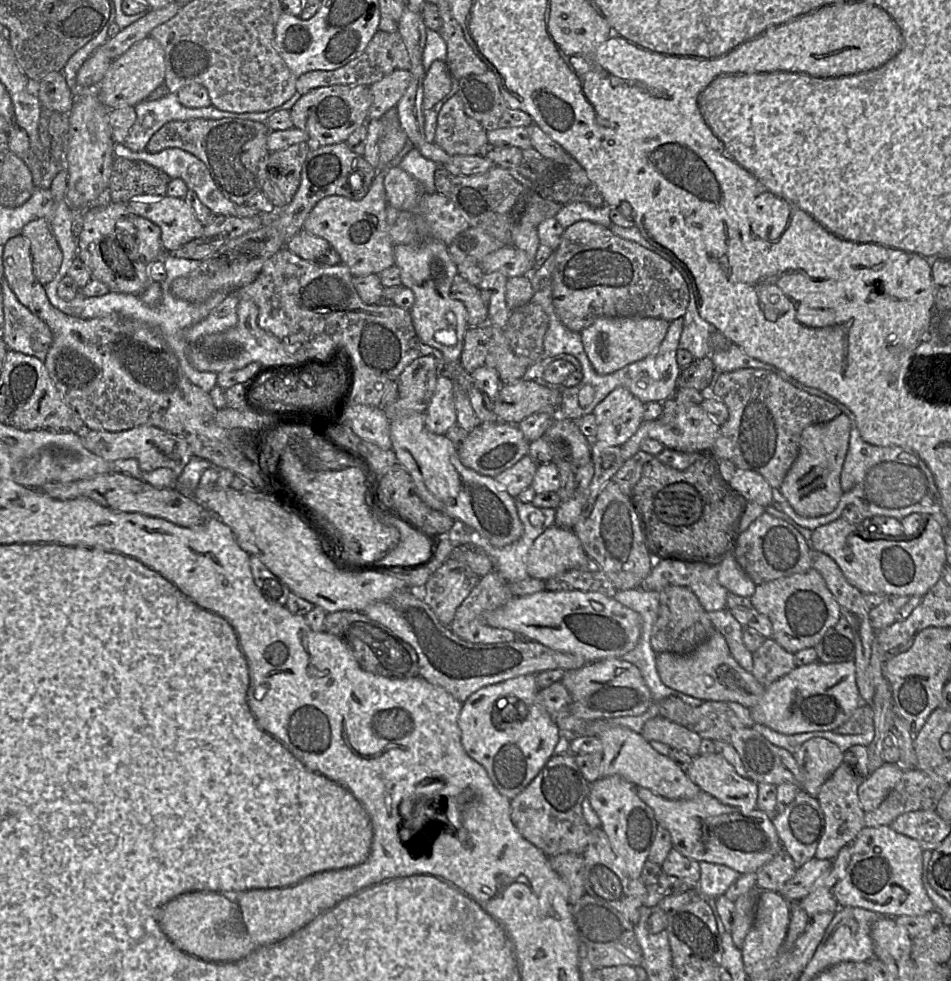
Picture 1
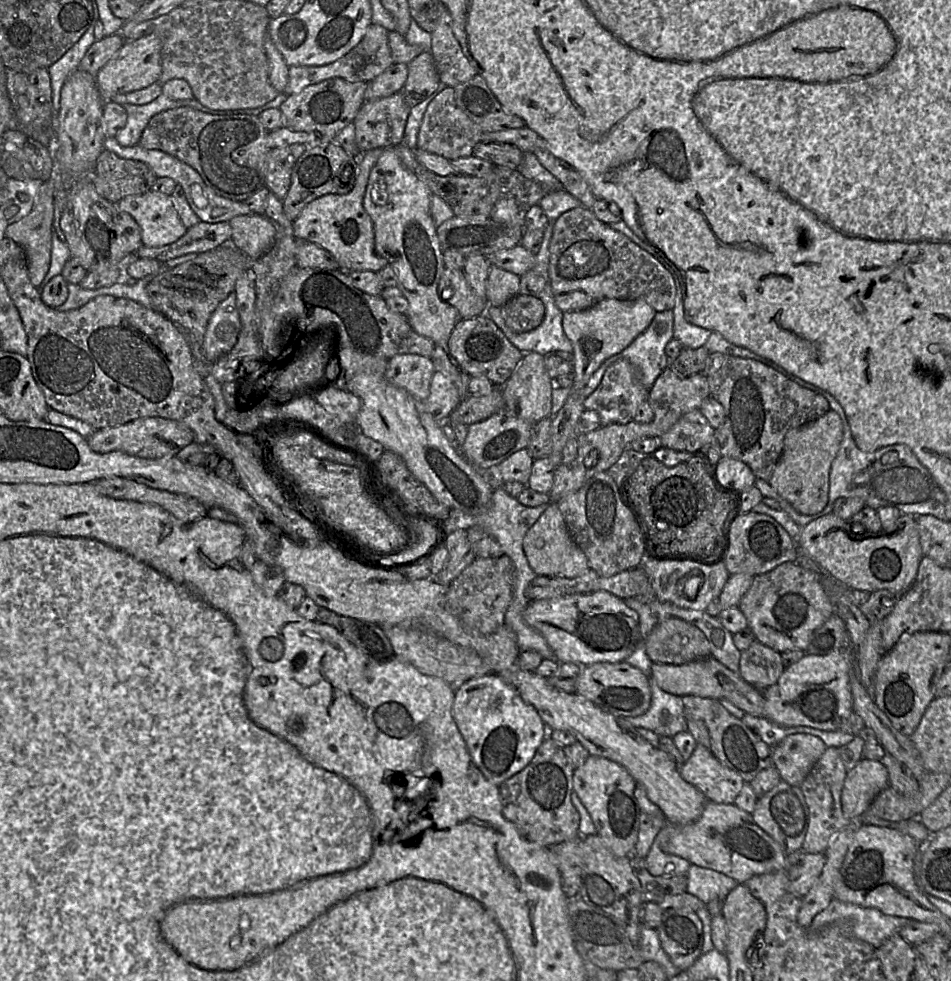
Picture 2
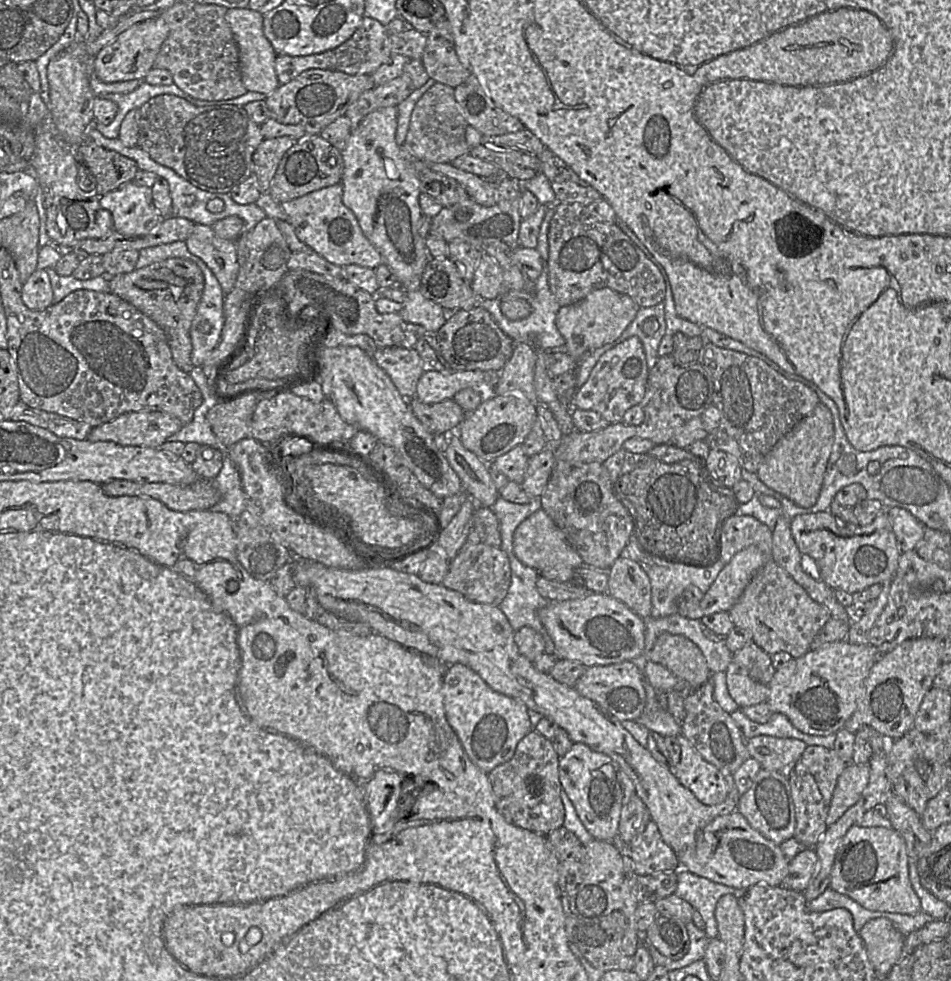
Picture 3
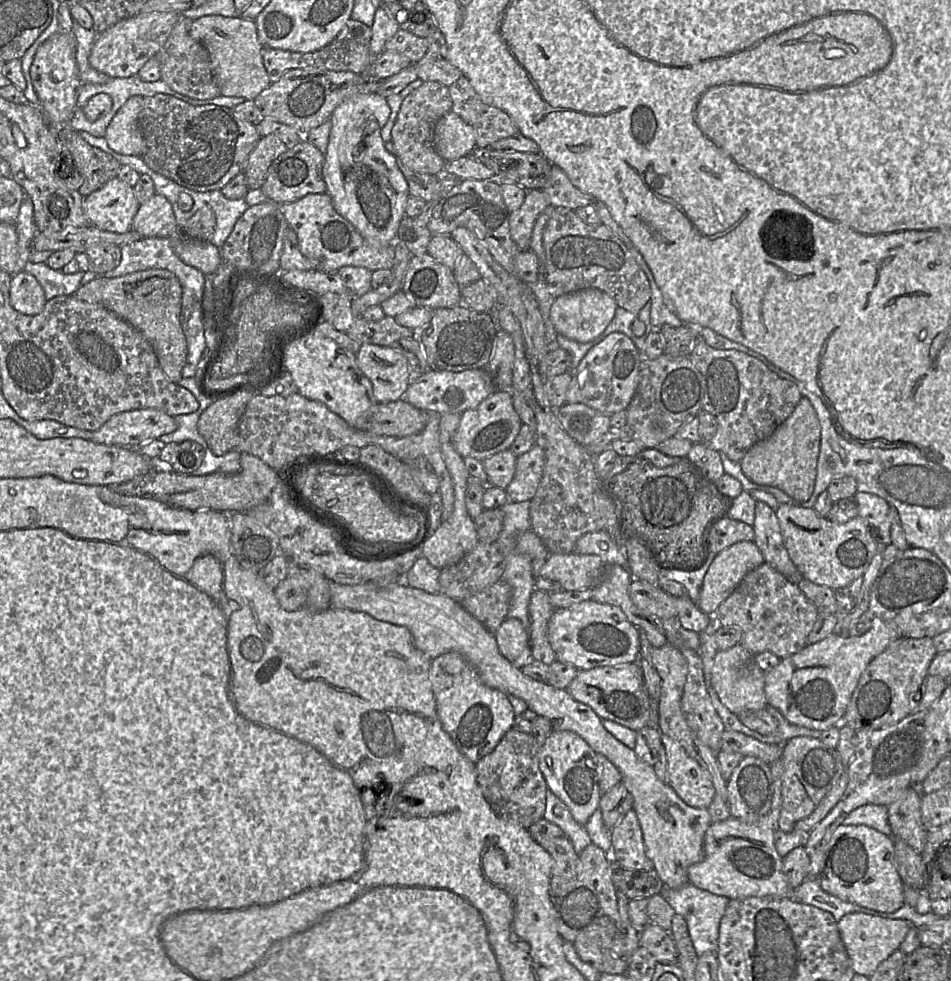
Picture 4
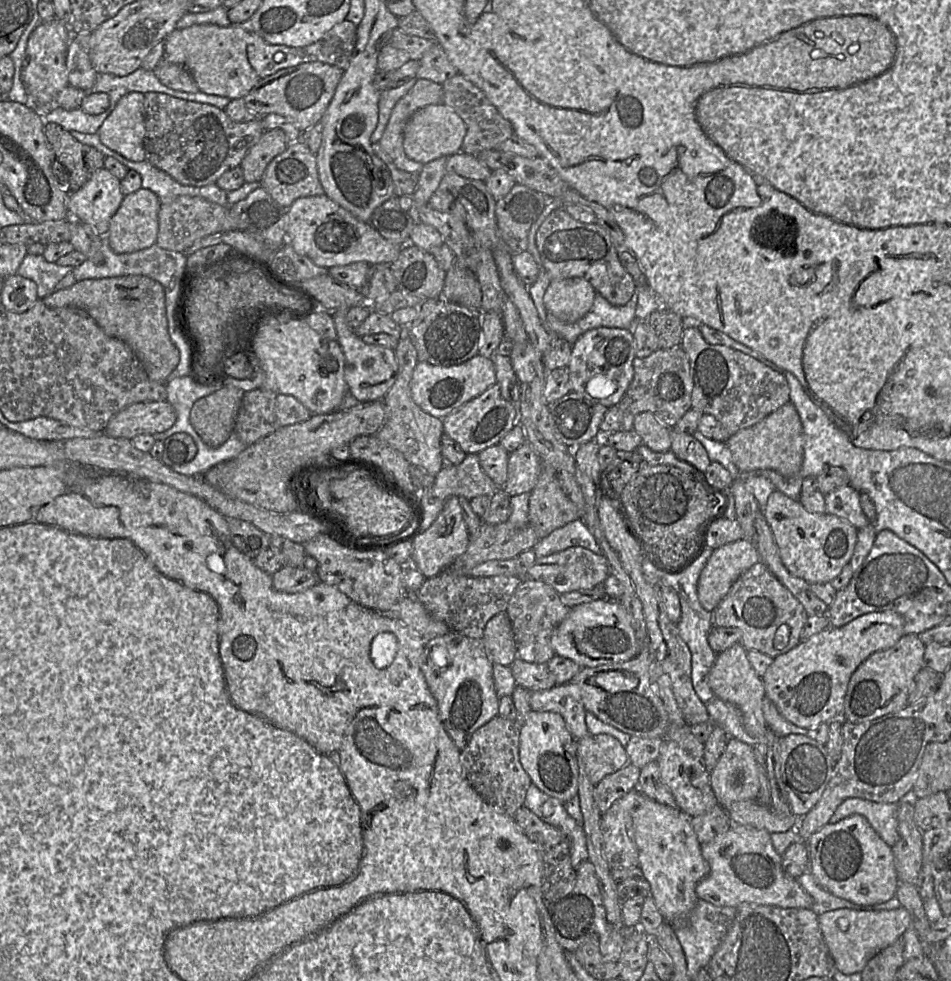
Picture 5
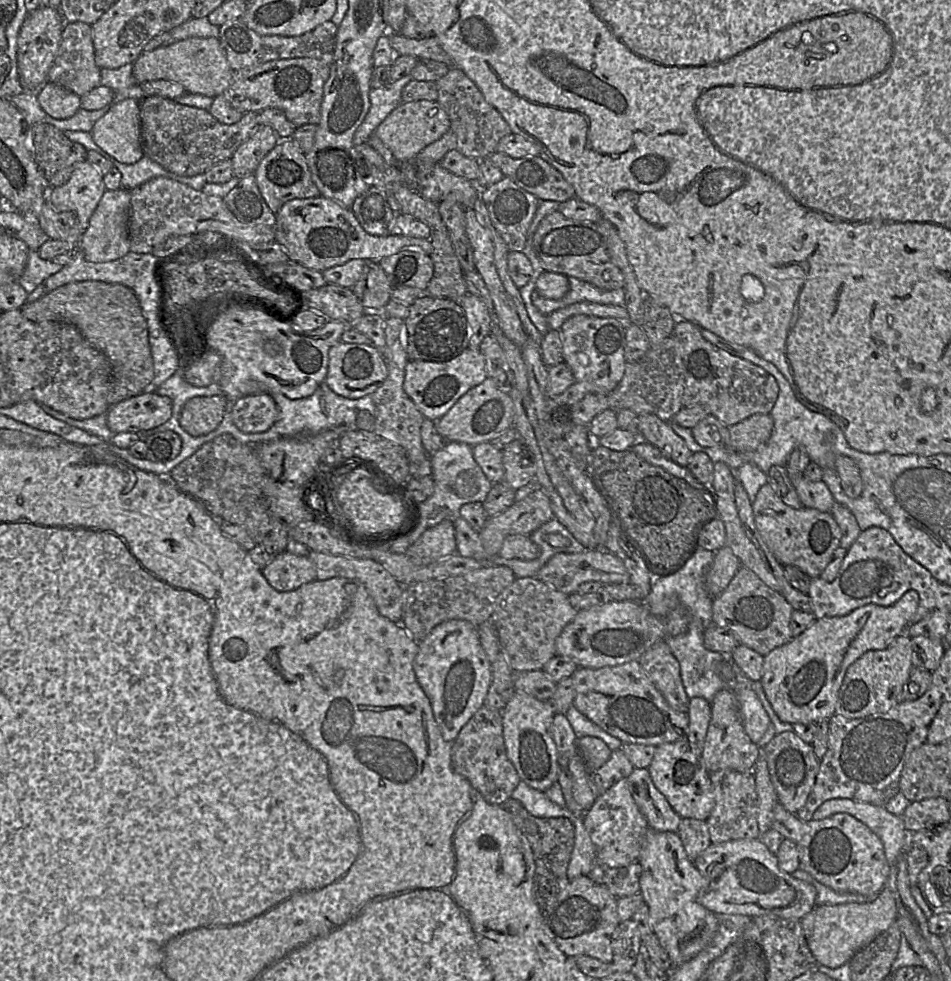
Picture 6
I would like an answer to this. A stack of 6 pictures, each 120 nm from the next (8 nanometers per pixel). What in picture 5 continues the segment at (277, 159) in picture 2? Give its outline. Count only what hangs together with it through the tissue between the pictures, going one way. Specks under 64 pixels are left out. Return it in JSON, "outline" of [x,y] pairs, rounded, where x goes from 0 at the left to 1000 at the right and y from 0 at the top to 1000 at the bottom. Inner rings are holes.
{"outline":[[[294,130],[279,133],[251,169],[257,185],[272,187],[282,167],[299,155],[302,149],[300,137]]]}

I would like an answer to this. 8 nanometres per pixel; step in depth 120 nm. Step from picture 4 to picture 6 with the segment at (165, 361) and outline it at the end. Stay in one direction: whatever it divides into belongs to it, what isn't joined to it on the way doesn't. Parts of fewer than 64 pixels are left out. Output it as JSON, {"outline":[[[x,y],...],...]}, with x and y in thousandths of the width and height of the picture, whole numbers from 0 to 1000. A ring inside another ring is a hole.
{"outline":[[[105,286],[77,287],[59,294],[35,308],[27,308],[22,314],[23,321],[35,328],[65,327],[79,331],[88,345],[107,359],[118,372],[118,385],[113,403],[115,413],[151,401],[152,394],[162,384],[162,372],[157,351],[155,328],[149,320],[146,307],[139,295]]]}

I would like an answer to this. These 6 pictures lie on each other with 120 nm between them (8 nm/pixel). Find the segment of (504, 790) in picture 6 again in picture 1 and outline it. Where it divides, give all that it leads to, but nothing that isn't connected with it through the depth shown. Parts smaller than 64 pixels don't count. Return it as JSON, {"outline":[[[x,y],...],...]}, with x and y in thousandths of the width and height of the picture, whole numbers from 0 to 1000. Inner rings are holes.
{"outline":[[[584,768],[554,802],[536,815],[539,840],[576,874],[593,870],[612,872],[618,860],[620,843],[614,834],[612,819],[618,812],[620,798],[613,792],[604,771]]]}

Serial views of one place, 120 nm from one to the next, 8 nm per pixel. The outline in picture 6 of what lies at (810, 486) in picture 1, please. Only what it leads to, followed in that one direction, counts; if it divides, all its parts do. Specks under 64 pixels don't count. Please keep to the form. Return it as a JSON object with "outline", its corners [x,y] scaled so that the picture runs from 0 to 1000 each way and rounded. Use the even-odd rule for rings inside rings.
{"outline":[[[794,422],[767,434],[766,455],[774,460],[793,460],[811,445],[814,429],[810,422]]]}

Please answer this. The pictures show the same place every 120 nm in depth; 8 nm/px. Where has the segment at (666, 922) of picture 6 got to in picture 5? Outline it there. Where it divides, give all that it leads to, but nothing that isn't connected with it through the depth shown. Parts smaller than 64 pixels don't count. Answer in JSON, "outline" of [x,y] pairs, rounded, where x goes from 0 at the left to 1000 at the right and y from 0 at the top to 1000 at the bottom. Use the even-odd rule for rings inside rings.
{"outline":[[[675,809],[669,817],[666,835],[666,857],[671,865],[672,884],[682,899],[683,913],[699,940],[725,932],[733,920],[733,901],[746,890],[746,881],[737,870],[727,832],[715,825],[694,820]]]}

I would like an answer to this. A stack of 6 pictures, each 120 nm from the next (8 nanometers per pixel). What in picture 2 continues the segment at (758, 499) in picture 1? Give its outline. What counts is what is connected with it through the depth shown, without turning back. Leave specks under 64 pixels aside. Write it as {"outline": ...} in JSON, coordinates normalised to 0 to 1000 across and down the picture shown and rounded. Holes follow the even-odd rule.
{"outline":[[[760,465],[751,475],[751,486],[758,496],[775,503],[793,495],[796,488],[782,471]]]}

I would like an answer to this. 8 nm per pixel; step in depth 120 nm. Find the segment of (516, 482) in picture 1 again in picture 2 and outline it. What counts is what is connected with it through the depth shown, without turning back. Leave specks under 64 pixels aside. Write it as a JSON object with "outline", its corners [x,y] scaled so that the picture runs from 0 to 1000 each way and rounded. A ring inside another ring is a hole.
{"outline":[[[548,458],[513,480],[527,493],[540,490],[553,494],[558,484],[560,470],[556,460]]]}

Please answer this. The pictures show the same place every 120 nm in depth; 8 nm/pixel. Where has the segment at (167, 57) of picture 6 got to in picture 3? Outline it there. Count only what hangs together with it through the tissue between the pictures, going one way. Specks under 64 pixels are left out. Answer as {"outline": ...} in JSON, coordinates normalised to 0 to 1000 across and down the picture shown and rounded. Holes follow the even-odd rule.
{"outline":[[[262,8],[241,9],[237,17],[251,49],[252,72],[258,90],[261,94],[284,97],[294,88],[294,85],[289,72],[291,54],[278,35],[277,14]]]}

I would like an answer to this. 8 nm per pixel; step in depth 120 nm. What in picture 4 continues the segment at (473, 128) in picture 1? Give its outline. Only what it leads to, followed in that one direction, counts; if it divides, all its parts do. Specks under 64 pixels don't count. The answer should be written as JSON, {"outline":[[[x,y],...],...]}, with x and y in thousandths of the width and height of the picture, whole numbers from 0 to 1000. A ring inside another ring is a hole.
{"outline":[[[446,83],[426,99],[411,134],[414,158],[424,169],[435,175],[453,178],[466,174],[469,164],[458,155],[454,139],[458,124],[474,112],[472,90],[463,84]]]}

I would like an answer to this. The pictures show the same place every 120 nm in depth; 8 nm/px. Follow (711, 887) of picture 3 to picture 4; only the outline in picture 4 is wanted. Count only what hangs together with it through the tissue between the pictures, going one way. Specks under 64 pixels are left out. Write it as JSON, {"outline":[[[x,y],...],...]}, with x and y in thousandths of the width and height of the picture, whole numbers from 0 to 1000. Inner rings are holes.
{"outline":[[[726,899],[713,906],[698,905],[695,912],[709,927],[711,933],[715,933],[720,937],[726,957],[734,976],[752,971],[755,963],[757,939],[768,916],[738,907]]]}

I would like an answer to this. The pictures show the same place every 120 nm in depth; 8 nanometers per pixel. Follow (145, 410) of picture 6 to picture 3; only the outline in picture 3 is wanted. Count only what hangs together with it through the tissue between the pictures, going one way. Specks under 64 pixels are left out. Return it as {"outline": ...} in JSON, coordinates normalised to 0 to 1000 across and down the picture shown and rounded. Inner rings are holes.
{"outline":[[[136,420],[98,435],[91,448],[129,455],[168,457],[192,433],[186,425],[174,420]]]}

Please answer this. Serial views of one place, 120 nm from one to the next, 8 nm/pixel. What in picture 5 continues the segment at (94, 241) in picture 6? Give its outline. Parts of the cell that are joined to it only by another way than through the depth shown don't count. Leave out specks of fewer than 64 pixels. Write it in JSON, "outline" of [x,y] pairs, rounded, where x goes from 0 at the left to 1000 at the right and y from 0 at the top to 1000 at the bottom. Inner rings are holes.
{"outline":[[[148,192],[131,199],[126,211],[118,220],[110,244],[122,259],[140,258],[157,253],[164,248],[166,239],[166,216],[169,206],[164,198]]]}

